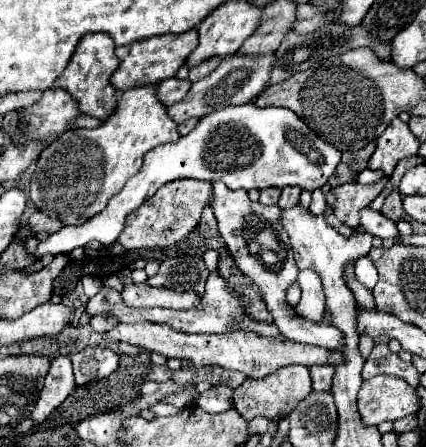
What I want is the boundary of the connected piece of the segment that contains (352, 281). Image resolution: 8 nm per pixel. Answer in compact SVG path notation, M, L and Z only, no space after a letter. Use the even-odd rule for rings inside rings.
M348 267L348 287L354 291L354 299L358 301L360 307L364 309L374 309L374 297L372 297L372 291L366 289L354 273L354 267Z

